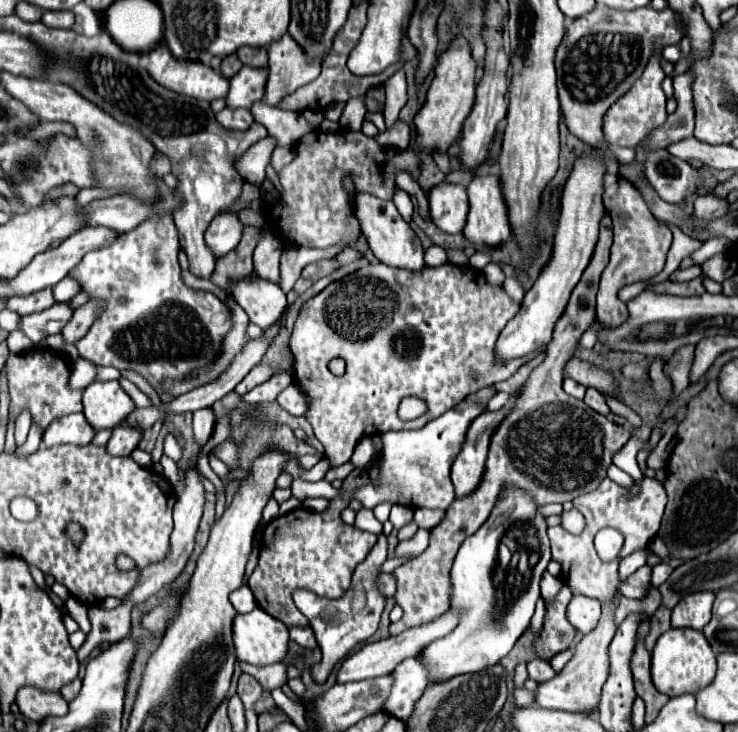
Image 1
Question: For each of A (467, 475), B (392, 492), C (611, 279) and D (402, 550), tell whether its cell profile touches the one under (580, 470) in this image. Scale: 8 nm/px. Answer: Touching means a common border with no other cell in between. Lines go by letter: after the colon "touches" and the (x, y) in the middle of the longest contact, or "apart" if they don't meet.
A: touches (485, 459)
B: touches (450, 503)
C: touches (606, 266)
D: touches (424, 550)

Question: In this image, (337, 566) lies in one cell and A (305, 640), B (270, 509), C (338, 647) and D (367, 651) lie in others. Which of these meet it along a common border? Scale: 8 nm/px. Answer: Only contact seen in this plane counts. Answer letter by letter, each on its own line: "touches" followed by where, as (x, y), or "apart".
A: touches (298, 625)
B: touches (271, 519)
C: touches (324, 596)
D: apart

